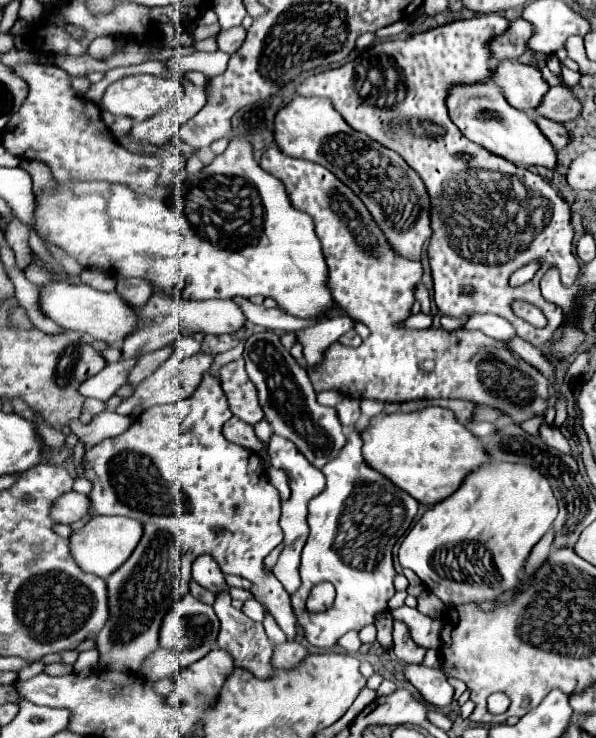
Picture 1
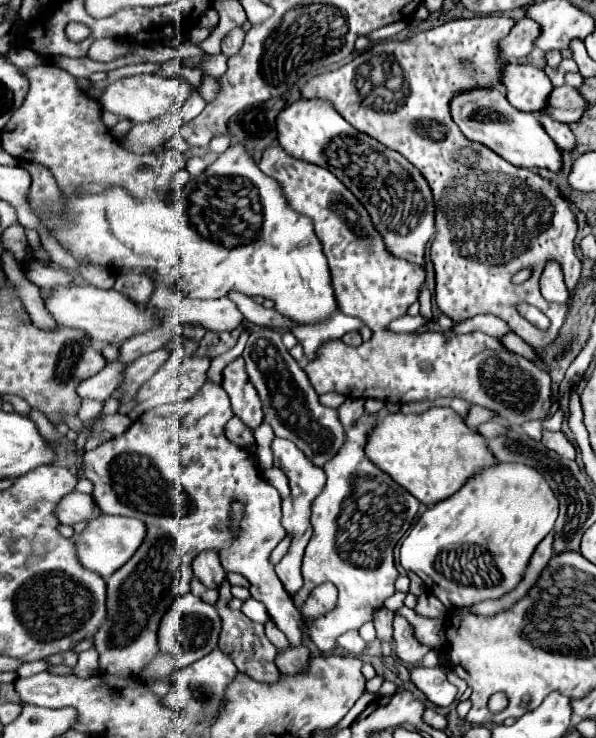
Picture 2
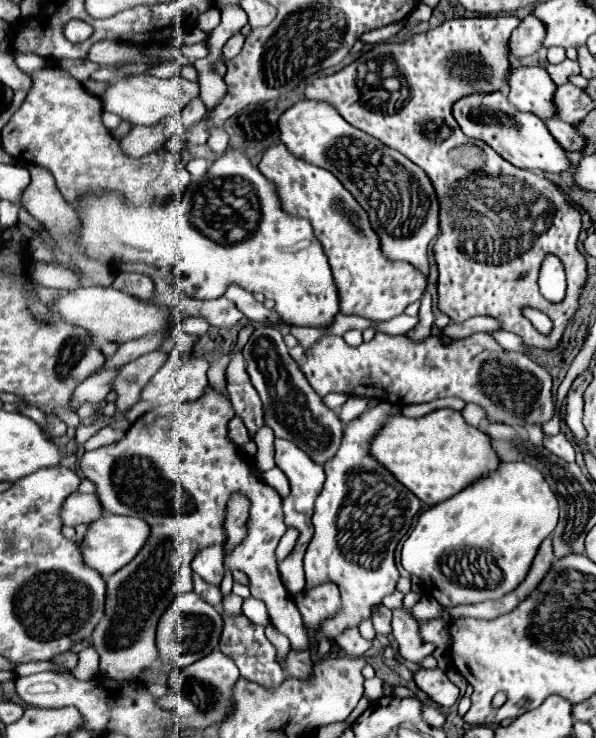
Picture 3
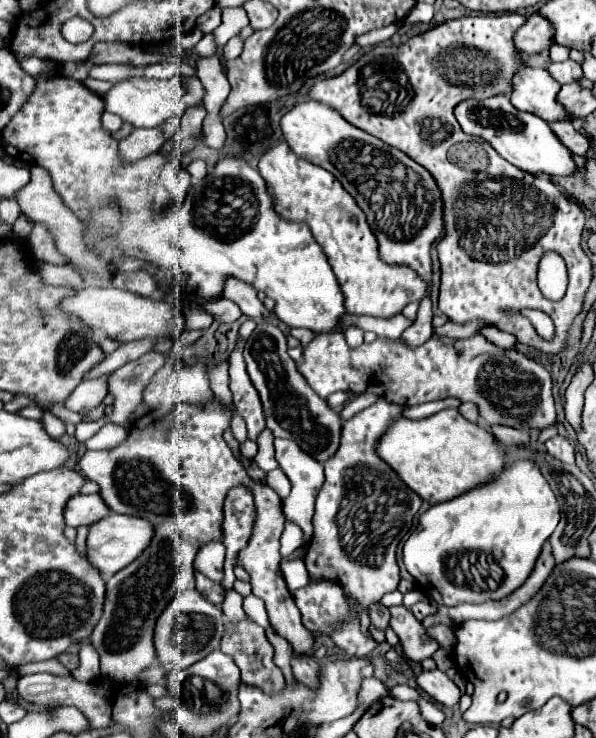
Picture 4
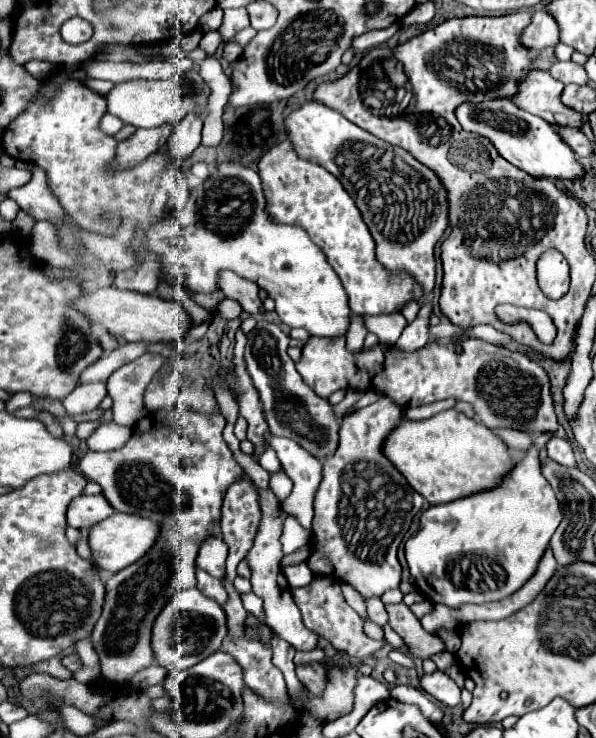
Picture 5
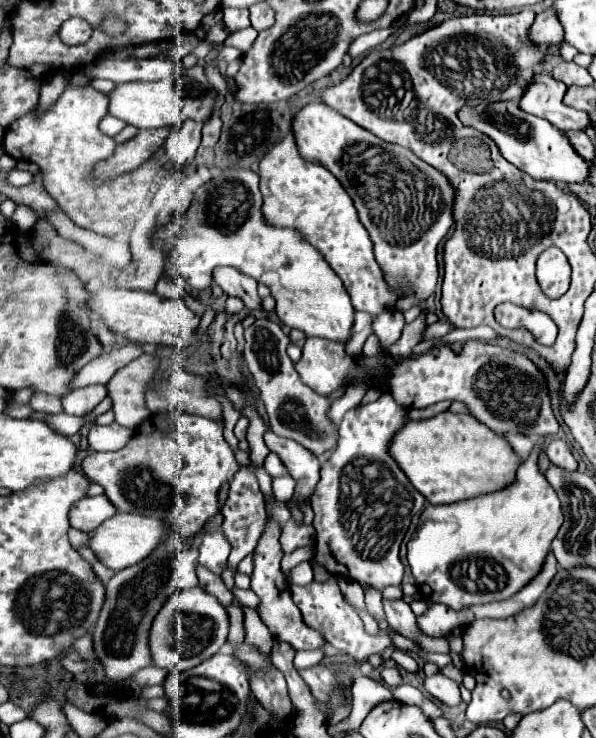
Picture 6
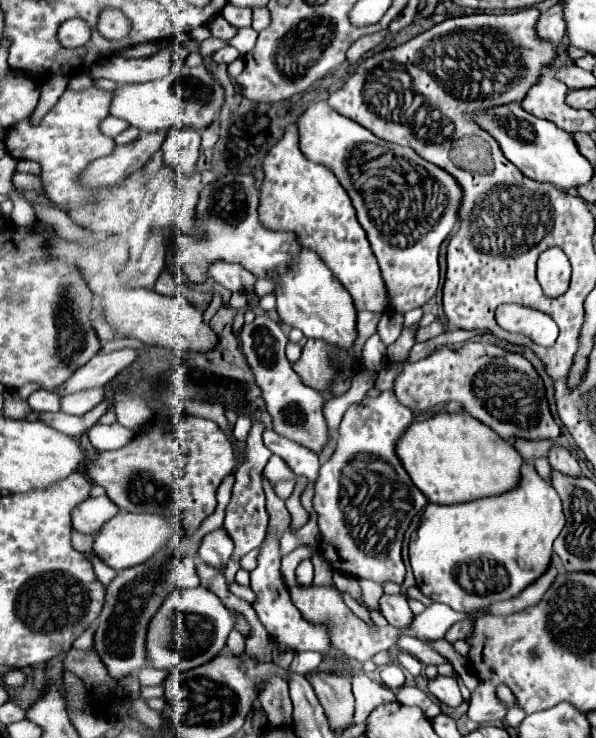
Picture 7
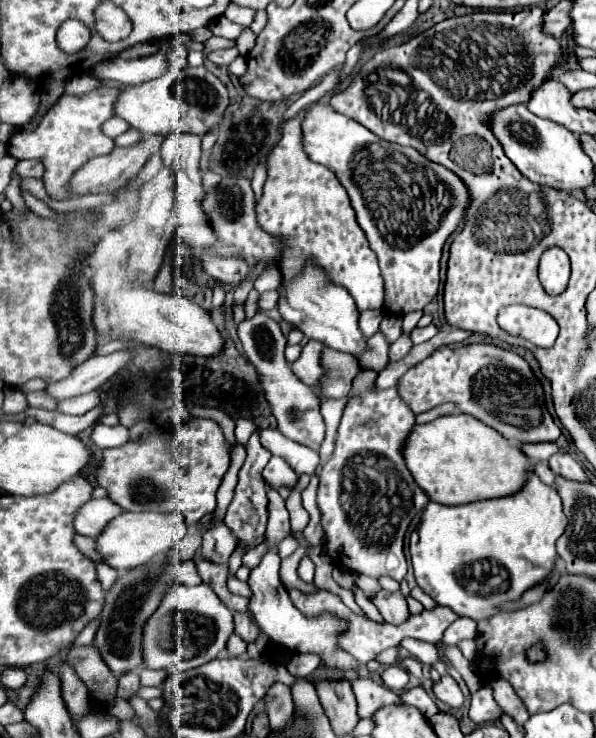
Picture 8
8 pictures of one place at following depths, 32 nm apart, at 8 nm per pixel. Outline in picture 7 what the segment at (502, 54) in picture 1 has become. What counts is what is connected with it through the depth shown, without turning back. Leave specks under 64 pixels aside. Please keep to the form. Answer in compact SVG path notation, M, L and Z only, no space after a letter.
M558 4L540 14L536 22L536 36L540 36L542 40L554 40L558 44L564 38L564 34L566 34L566 28L562 20L562 10L558 8Z

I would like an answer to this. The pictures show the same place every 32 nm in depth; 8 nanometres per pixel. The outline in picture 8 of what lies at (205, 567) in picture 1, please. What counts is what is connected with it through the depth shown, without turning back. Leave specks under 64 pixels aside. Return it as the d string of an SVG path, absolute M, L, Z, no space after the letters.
M218 524L210 528L202 536L202 548L200 548L200 558L202 560L214 560L214 564L226 564L228 558L232 556L236 548L236 540L232 532L226 528L226 524Z

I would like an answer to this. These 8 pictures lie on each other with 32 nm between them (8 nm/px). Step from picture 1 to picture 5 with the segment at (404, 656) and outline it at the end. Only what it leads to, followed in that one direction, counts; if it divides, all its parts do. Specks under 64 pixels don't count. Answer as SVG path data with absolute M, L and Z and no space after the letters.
M402 602L390 604L390 606L386 606L386 610L390 616L388 624L404 640L408 654L424 660L424 658L430 658L434 652L444 650L442 640L424 632L424 628L420 628L420 620L412 614L412 610L406 604L402 604Z

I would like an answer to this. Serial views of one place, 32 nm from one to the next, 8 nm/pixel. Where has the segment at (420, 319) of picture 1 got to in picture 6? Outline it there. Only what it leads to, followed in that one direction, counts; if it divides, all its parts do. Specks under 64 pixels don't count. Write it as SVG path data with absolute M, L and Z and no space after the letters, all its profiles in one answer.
M382 312L380 316L372 318L372 330L378 334L384 348L392 346L404 328L404 316L400 312Z

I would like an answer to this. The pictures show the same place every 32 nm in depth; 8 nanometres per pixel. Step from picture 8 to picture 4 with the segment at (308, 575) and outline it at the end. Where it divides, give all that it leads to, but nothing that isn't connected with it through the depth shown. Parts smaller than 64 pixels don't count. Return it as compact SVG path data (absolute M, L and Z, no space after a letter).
M294 558L294 560L282 562L280 570L282 570L282 576L284 576L286 586L288 586L290 592L296 592L296 590L300 590L302 586L308 584L308 574L306 574L302 558Z

